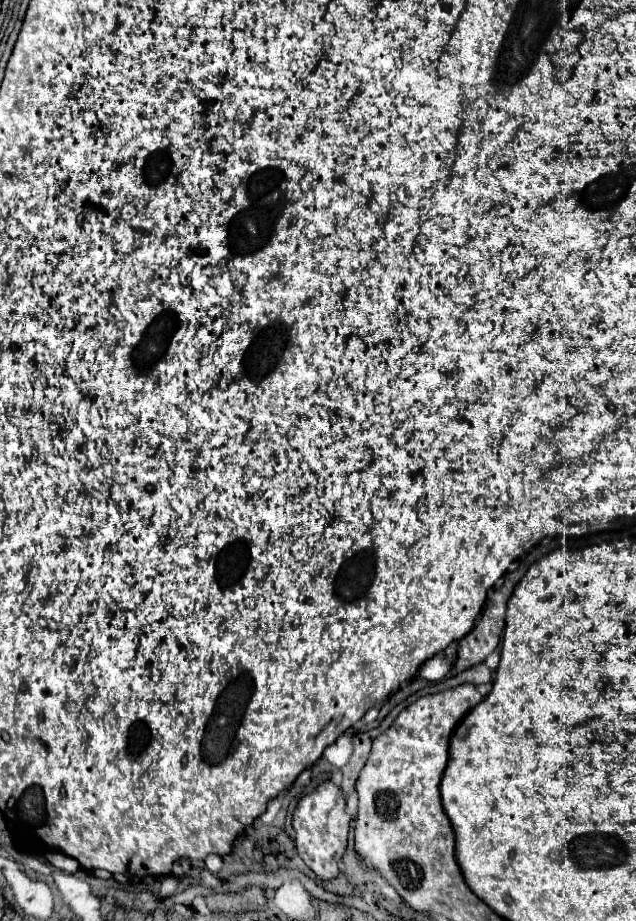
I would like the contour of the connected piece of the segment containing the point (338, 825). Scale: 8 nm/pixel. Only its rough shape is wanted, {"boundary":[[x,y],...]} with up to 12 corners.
{"boundary":[[324,782],[292,816],[296,852],[324,882],[338,876],[350,816]]}

